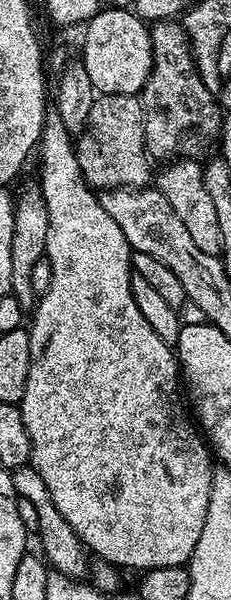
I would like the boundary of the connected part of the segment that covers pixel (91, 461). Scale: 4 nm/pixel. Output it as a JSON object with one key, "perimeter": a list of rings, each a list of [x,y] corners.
{"perimeter":[[[55,105],[46,106],[45,109],[39,155],[40,151],[39,186],[43,201],[46,202],[49,222],[44,258],[48,259],[51,265],[51,285],[47,290],[40,292],[35,310],[31,315],[33,324],[28,324],[27,327],[31,337],[31,370],[27,373],[27,389],[23,392],[19,406],[23,413],[23,425],[27,425],[27,437],[31,437],[31,465],[38,471],[40,477],[43,477],[44,484],[51,492],[51,499],[55,501],[55,507],[59,509],[59,513],[63,513],[63,519],[67,521],[67,525],[75,529],[81,542],[98,560],[111,563],[118,569],[134,567],[137,573],[151,571],[155,567],[179,567],[188,564],[195,545],[199,545],[199,533],[203,533],[203,521],[207,521],[212,471],[215,464],[211,458],[210,448],[187,414],[187,407],[183,402],[183,391],[179,386],[179,364],[174,348],[164,343],[155,334],[155,329],[147,325],[147,317],[139,313],[139,305],[135,305],[135,297],[131,293],[131,281],[135,272],[131,266],[131,248],[127,237],[123,237],[123,229],[115,225],[107,209],[103,209],[94,188],[90,187],[89,182],[83,177],[79,169],[74,138],[63,125],[63,117],[59,117],[59,109]]]}

